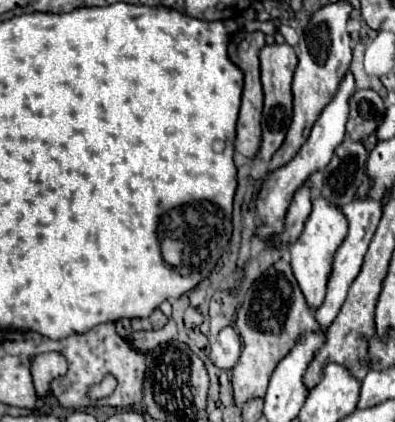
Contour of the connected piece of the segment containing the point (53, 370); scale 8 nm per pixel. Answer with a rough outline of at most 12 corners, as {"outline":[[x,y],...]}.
{"outline":[[58,352],[38,354],[32,364],[36,396],[64,376],[68,362]]}

